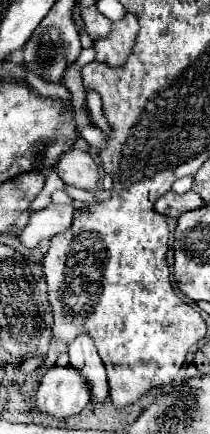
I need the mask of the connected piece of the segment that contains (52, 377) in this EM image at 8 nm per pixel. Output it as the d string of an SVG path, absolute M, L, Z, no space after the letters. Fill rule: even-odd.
M55 366L43 376L35 398L39 412L53 418L71 418L87 406L89 386L77 370Z

